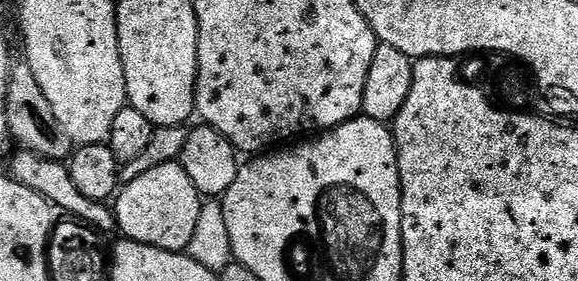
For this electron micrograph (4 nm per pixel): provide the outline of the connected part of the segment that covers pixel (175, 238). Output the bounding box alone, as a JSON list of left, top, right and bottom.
[113,161,201,253]

